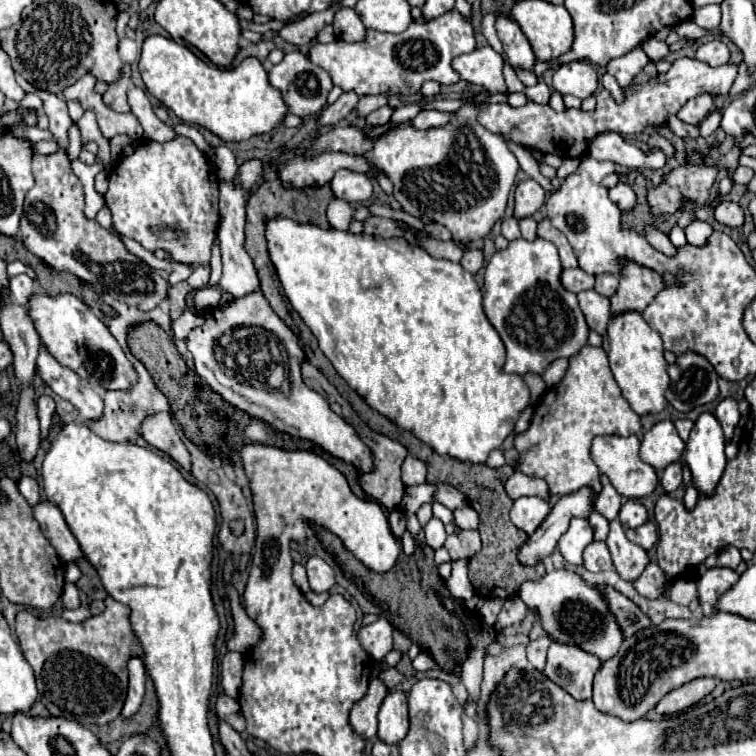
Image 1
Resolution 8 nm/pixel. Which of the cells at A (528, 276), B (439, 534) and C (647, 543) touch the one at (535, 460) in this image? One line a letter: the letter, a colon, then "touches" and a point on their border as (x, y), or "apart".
A: touches (578, 350)
B: apart
C: apart

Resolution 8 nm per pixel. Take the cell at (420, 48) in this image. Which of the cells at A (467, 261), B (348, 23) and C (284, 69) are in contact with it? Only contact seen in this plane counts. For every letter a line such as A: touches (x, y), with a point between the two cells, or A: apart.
A: apart
B: touches (353, 41)
C: touches (321, 67)

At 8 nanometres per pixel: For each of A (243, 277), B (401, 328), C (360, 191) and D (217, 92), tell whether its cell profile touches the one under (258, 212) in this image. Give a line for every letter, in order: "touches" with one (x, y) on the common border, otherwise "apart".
A: touches (245, 239)
B: touches (268, 250)
C: touches (331, 190)
D: apart

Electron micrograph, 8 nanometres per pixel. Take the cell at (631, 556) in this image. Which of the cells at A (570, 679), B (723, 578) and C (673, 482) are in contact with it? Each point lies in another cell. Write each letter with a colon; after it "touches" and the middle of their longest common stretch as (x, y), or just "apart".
A: apart
B: apart
C: apart

